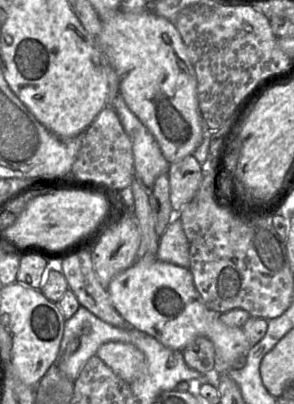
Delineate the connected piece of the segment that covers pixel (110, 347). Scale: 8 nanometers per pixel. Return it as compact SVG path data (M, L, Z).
M104 343L98 348L96 355L129 384L139 378L147 366L144 353L130 343Z

